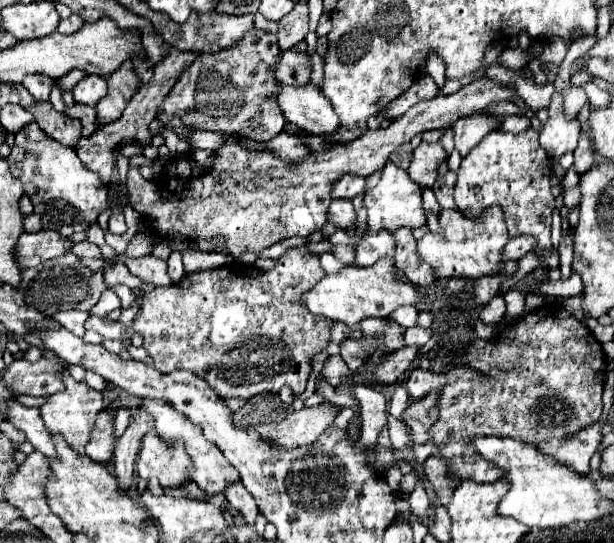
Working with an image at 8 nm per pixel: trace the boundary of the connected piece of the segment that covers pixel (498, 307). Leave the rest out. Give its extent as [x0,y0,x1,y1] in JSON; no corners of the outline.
[479,295,505,327]

